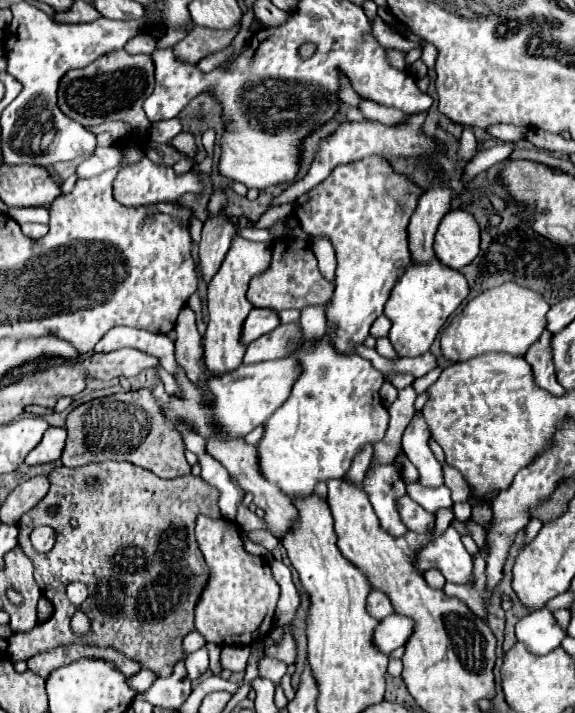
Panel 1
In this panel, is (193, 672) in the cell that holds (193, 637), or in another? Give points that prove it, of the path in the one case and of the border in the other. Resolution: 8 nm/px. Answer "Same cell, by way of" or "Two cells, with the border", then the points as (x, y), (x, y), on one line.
Two cells, with the border (186, 656), (190, 655), (192, 652), (195, 652), (198, 648), (201, 648), (202, 646), (206, 645)

